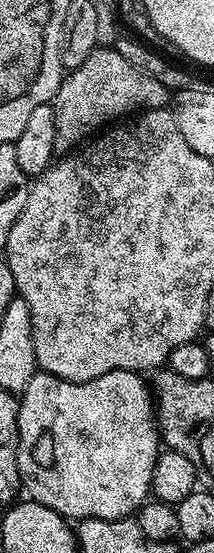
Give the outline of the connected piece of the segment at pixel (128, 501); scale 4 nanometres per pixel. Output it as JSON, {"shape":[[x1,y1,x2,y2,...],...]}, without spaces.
{"shape":[[37,370,34,377,26,385,26,389,19,396,20,412,18,413,18,449,16,450,16,464,20,470,20,482,23,490,28,490,31,502,41,503,54,513,63,515,69,521,82,519,126,519,135,516,136,512,149,502,152,490,152,478,154,477,154,465,162,450,160,429,156,422,154,410,154,396,143,374,135,371,115,371,114,373,102,373,102,377,94,377,94,381,75,383,66,381,62,377,54,377,50,373]]}

